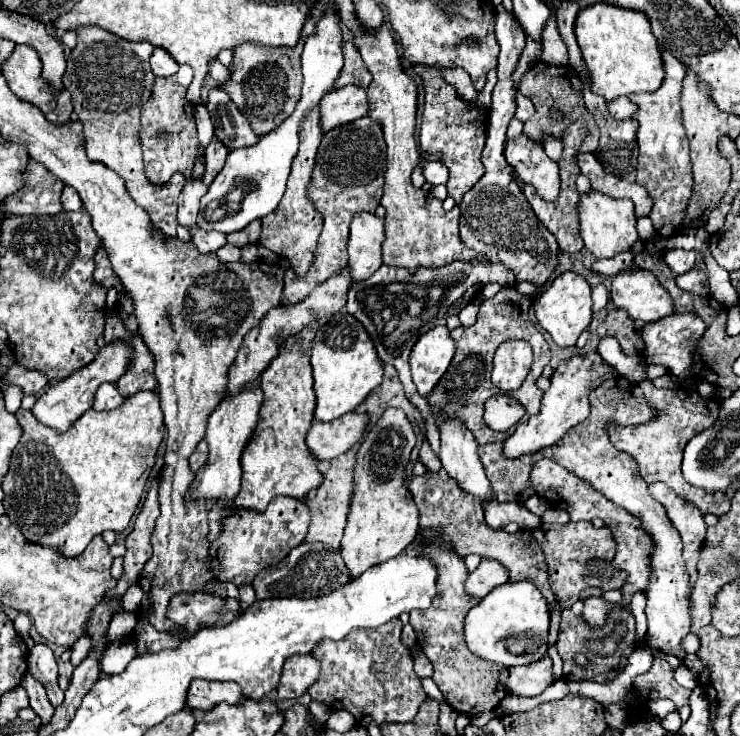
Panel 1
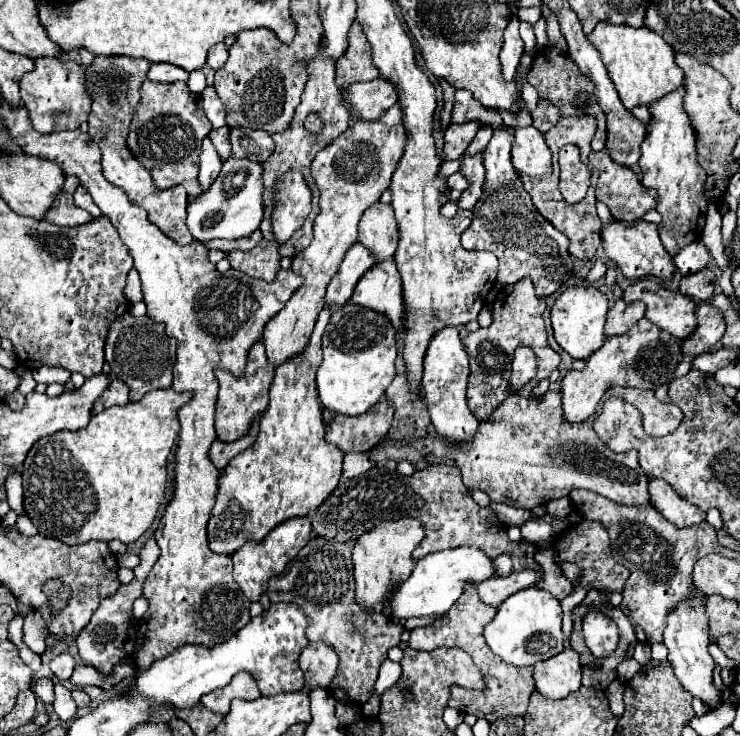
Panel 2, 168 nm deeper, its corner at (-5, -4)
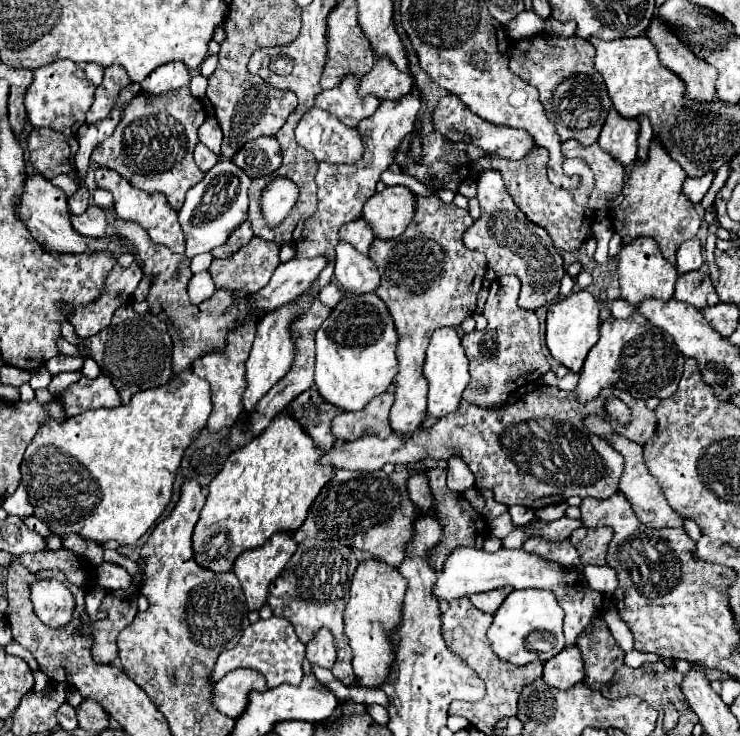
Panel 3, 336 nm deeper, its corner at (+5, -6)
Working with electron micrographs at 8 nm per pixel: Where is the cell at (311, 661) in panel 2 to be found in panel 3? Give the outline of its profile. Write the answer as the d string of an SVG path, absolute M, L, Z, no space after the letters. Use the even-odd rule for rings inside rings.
M321 629L313 641L307 643L307 659L319 667L325 667L325 669L331 669L333 663L335 663L335 657L337 657L337 651L335 651L335 645L333 645L333 635L329 629Z

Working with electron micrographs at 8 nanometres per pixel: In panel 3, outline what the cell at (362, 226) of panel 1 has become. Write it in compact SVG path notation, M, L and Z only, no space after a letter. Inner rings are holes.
M395 185L375 193L363 207L363 219L381 239L395 239L415 215L415 193L409 187Z

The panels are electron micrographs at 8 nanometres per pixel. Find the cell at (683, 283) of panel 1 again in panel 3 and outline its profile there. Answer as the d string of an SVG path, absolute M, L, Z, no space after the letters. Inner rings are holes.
M691 271L691 273L679 275L675 285L675 297L677 301L691 303L697 309L713 307L719 303L719 295L711 285L709 275L703 271Z

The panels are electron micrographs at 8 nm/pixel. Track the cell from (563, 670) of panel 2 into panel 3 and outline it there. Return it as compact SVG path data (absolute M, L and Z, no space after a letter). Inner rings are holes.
M565 647L561 651L561 655L557 655L555 659L549 659L549 663L545 663L543 679L545 679L545 683L549 683L551 687L557 687L557 689L569 689L575 683L583 681L585 665L583 665L581 651L577 647Z

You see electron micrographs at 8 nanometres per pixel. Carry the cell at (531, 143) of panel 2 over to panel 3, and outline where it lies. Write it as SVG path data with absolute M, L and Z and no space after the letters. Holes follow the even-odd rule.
M447 95L447 97L443 97L437 103L437 107L433 111L433 127L435 127L435 131L439 131L449 141L471 143L471 145L477 145L477 147L485 149L487 153L495 153L499 157L515 159L515 161L523 159L535 147L533 139L525 131L513 129L513 127L505 127L505 125L495 125L495 123L489 123L489 121L481 119L479 115L469 111L465 107L465 103L457 95Z

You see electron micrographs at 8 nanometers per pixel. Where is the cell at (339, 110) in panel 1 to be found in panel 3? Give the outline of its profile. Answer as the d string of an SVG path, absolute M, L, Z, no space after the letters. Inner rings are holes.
M379 57L373 69L361 79L361 93L373 93L379 99L399 99L411 93L413 85L413 73L397 71L389 57Z

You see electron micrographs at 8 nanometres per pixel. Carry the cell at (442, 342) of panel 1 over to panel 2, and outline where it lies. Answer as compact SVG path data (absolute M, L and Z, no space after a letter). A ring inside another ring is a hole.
M445 327L437 335L433 335L425 361L423 361L423 379L421 389L427 399L431 423L435 431L451 445L469 445L471 437L475 437L475 429L479 427L479 421L473 417L473 413L467 407L467 375L469 375L469 359L465 353L465 347L459 339L459 331L455 327Z

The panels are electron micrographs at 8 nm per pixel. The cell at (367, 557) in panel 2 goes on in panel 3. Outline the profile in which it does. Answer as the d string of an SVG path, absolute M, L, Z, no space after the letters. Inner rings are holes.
M365 561L357 567L355 579L351 583L351 597L345 609L345 635L353 649L353 671L357 675L357 685L379 689L389 679L393 655L397 643L389 639L393 627L401 623L401 603L405 597L407 583L397 569L381 561Z

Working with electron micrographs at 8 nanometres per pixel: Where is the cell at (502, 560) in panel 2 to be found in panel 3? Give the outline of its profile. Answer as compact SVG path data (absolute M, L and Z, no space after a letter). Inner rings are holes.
M517 527L517 529L513 529L513 531L502 540L502 547L507 549L523 547L523 543L525 543L529 537L531 537L531 535L525 531L525 527Z

